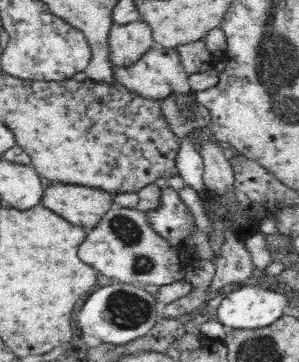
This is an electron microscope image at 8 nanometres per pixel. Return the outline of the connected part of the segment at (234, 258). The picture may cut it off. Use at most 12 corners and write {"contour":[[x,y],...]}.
{"contour":[[225,231],[209,296],[258,275],[243,240]]}

